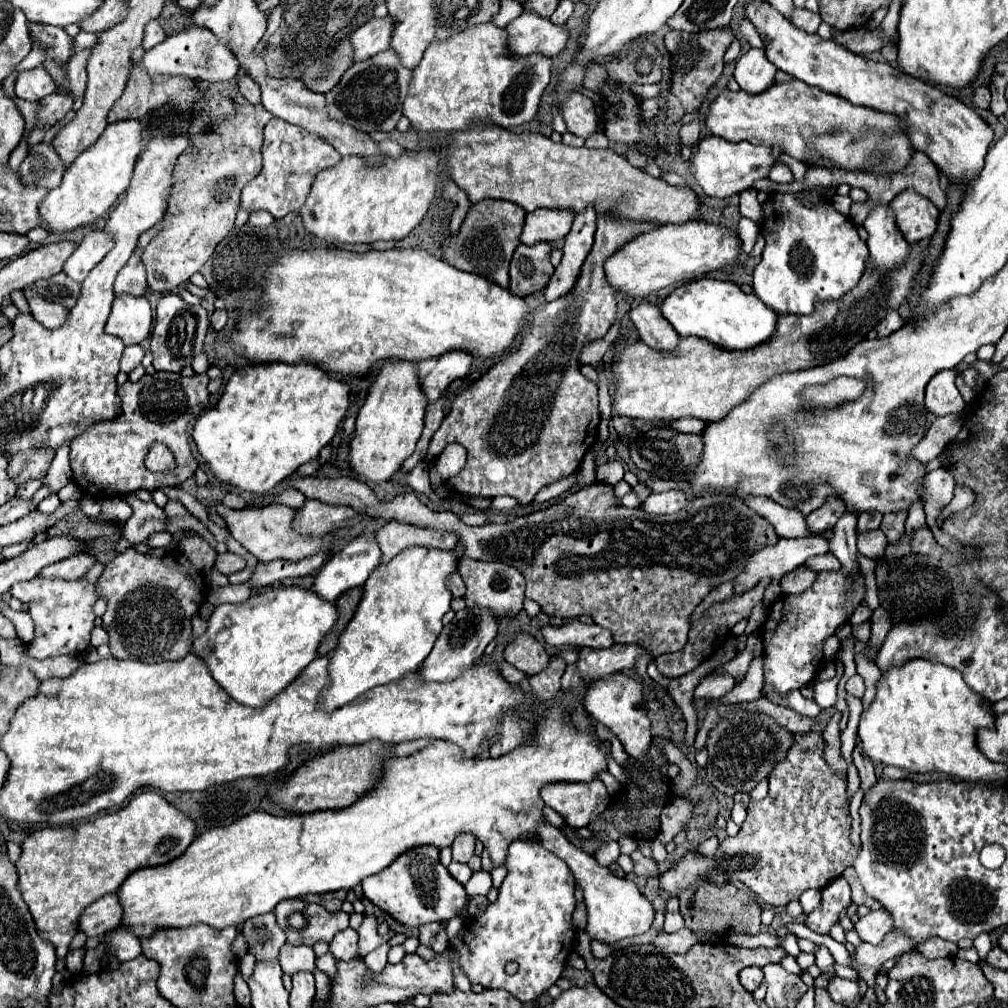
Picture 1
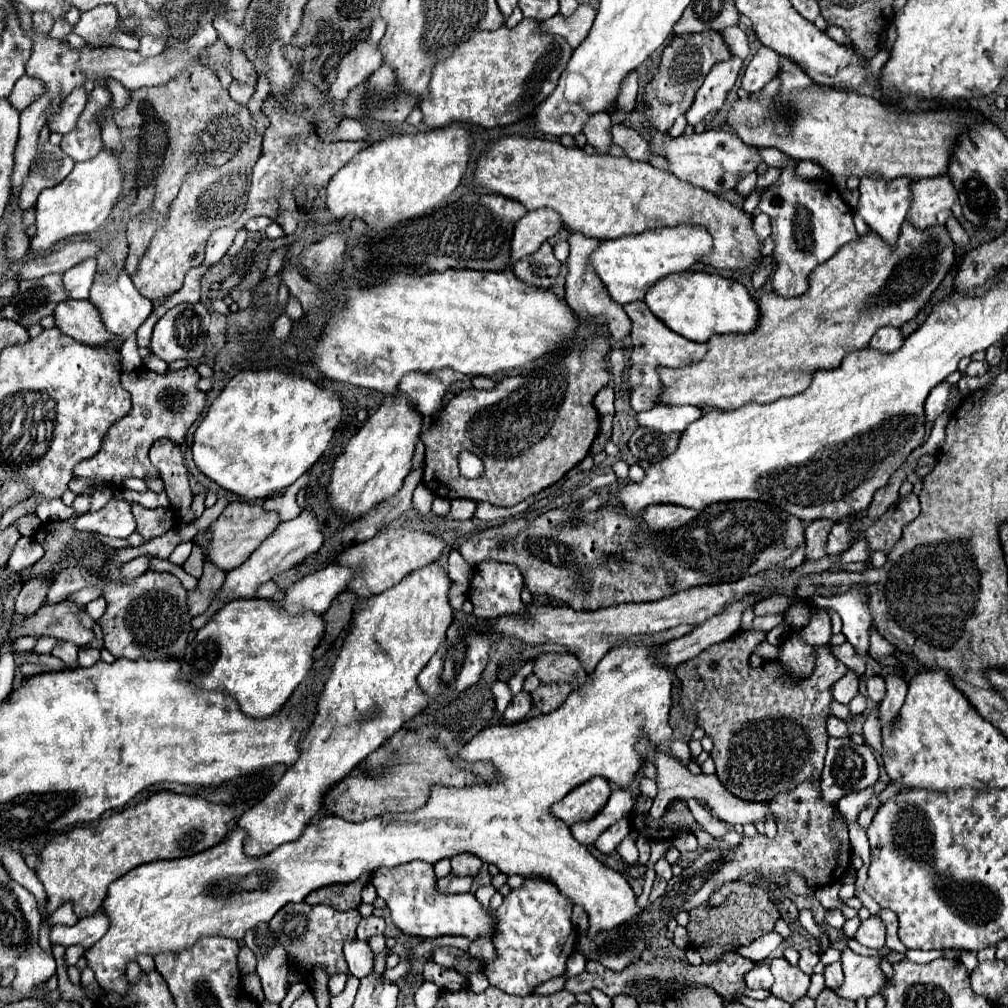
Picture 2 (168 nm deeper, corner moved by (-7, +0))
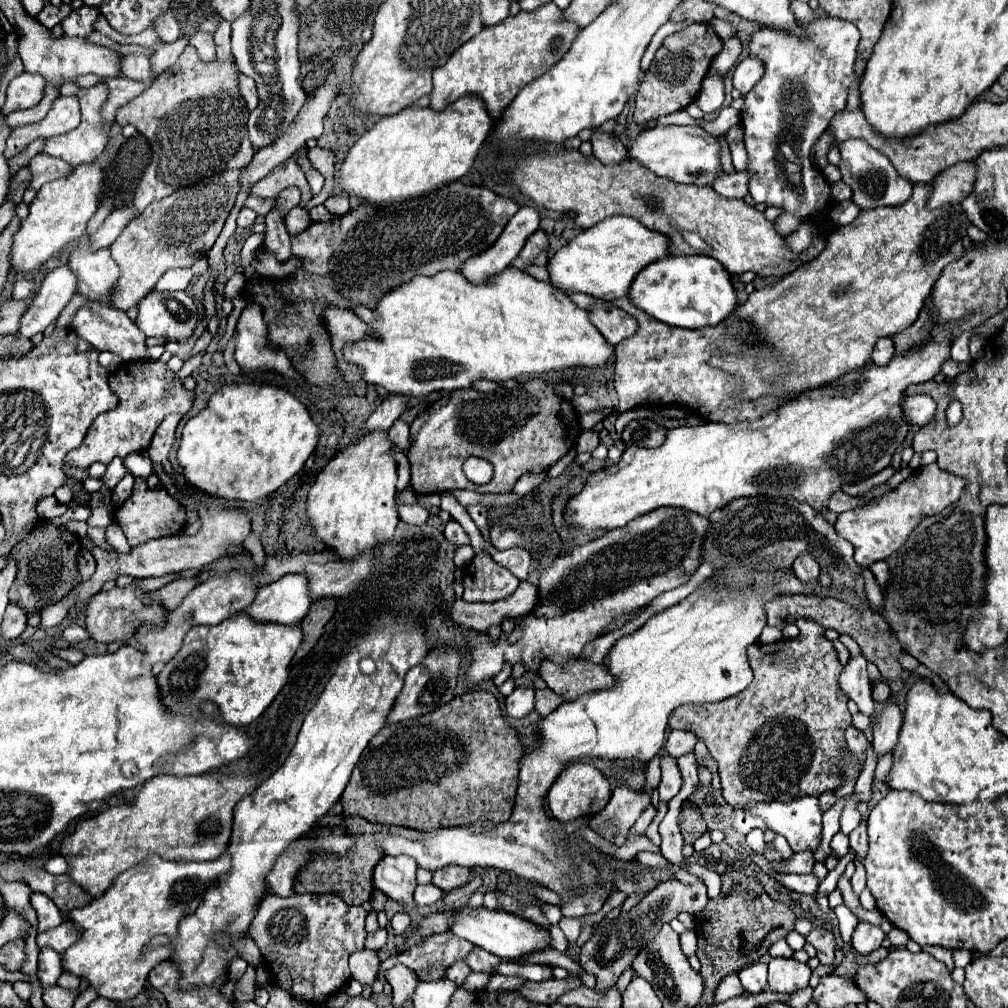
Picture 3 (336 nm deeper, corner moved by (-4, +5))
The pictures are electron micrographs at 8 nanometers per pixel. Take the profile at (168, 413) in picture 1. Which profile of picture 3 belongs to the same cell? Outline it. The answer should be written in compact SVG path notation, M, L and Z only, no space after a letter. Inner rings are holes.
M139 360L121 364L109 376L109 386L117 394L119 404L93 420L81 446L69 452L69 456L65 456L65 468L89 468L93 462L109 464L115 456L125 458L131 452L143 452L149 446L161 420L171 412L185 416L191 410L195 398L193 392L183 388L183 384L177 380L177 374L171 372L167 364L159 360Z

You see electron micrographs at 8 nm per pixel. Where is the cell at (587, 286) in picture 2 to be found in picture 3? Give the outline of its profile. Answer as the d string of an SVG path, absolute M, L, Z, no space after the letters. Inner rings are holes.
M595 306L589 312L591 312L591 322L607 338L609 344L619 344L621 340L633 336L639 328L637 320L631 314L627 314L625 310L619 310L619 308L607 310L607 308Z

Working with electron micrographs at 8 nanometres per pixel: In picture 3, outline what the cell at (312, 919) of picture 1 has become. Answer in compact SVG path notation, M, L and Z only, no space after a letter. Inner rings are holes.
M267 894L259 906L259 912L249 928L249 936L259 946L263 960L267 962L275 982L293 998L307 1002L327 1000L331 994L341 990L341 986L351 978L347 960L353 952L363 950L363 942L367 938L365 932L365 916L363 906L349 906L337 894L297 894L277 896Z

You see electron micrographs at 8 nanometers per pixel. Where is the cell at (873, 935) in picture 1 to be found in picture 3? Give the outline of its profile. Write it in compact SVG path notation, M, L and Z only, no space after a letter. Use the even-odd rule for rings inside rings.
M859 922L859 926L855 928L855 934L853 934L853 948L859 954L869 954L869 952L881 948L883 938L885 938L885 934L883 934L883 930L879 926Z

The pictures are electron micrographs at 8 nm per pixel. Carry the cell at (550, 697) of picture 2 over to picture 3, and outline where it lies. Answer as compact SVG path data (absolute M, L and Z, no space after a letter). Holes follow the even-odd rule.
M549 688L535 692L535 712L541 714L541 716L551 714L561 702L563 702L563 700L561 700L553 690L549 690Z

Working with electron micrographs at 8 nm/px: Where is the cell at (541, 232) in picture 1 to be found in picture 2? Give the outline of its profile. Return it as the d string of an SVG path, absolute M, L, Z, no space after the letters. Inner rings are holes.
M548 207L528 211L514 227L510 261L516 263L516 259L520 257L536 253L540 245L546 243L550 237L554 237L562 227L564 223L560 215Z

